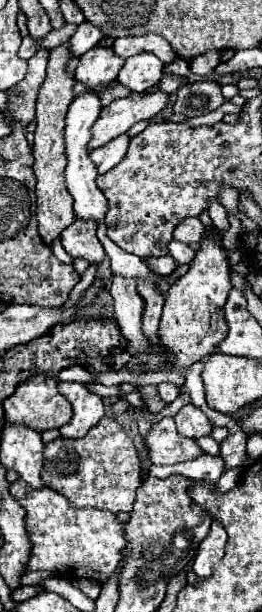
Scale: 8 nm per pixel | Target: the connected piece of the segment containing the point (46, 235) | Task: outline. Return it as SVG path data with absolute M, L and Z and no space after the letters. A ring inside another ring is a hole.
M68 43L54 47L50 51L48 59L48 69L46 69L46 79L40 87L38 101L36 101L36 131L34 131L34 177L36 177L36 197L38 197L38 233L42 241L50 247L54 239L60 237L60 233L74 223L74 213L72 213L72 197L66 189L64 183L64 167L66 167L66 155L64 155L64 117L70 101L74 99L72 95L72 85L74 79L66 73L66 63L70 59Z

